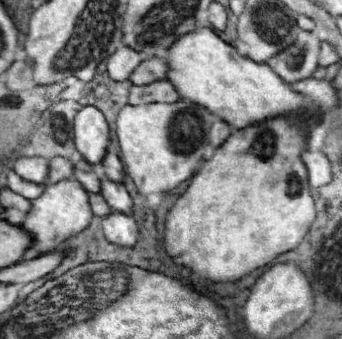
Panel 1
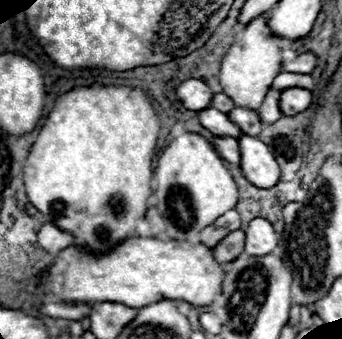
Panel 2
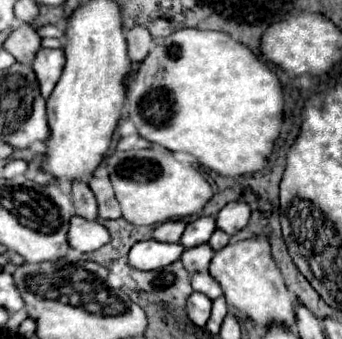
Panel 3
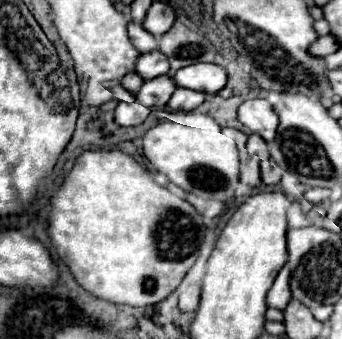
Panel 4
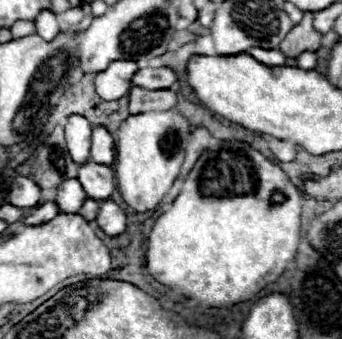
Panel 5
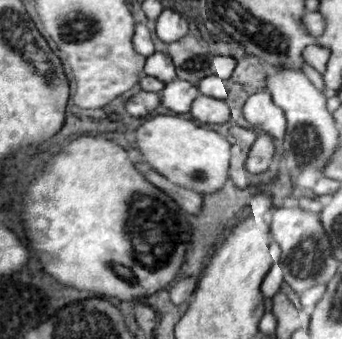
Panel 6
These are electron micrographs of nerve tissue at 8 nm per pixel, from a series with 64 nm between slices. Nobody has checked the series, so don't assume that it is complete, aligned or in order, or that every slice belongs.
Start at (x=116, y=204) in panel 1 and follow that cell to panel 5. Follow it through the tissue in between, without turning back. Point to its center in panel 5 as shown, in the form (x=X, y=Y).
(x=99, y=180)

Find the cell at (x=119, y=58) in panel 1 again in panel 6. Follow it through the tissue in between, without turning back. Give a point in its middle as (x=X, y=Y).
(x=260, y=110)

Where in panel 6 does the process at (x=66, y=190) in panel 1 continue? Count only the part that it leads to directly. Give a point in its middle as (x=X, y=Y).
(x=108, y=66)

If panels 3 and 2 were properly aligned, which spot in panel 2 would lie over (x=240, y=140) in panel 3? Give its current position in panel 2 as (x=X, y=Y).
(x=123, y=110)

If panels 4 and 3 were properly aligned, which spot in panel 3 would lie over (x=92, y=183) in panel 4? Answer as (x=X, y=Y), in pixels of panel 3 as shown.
(x=254, y=146)

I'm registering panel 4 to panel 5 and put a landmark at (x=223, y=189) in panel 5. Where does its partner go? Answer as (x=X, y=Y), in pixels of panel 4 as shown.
(x=155, y=227)

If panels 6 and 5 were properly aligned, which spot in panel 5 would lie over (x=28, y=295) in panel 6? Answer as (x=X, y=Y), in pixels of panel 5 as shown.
(x=305, y=296)

